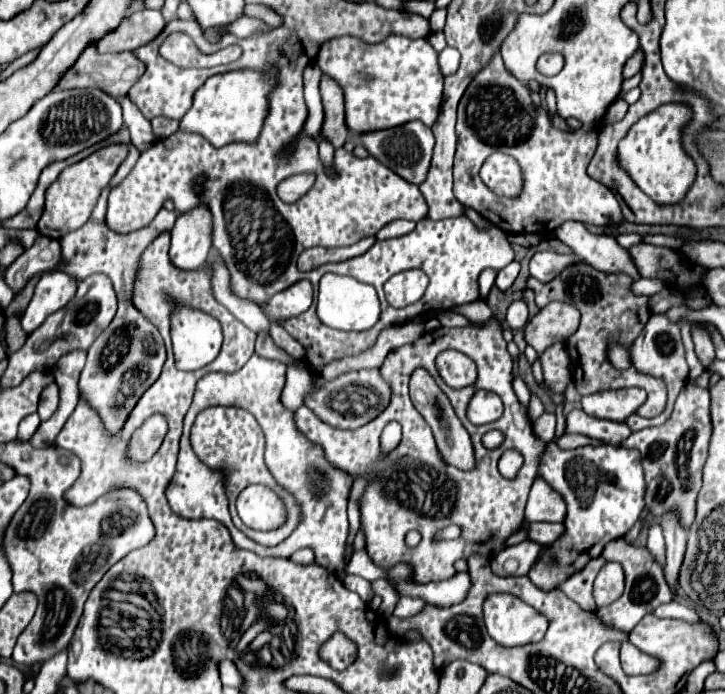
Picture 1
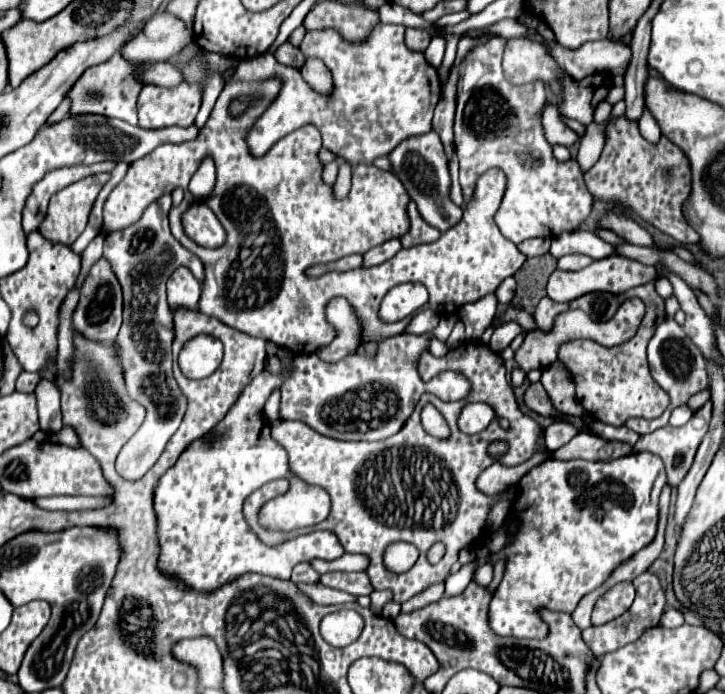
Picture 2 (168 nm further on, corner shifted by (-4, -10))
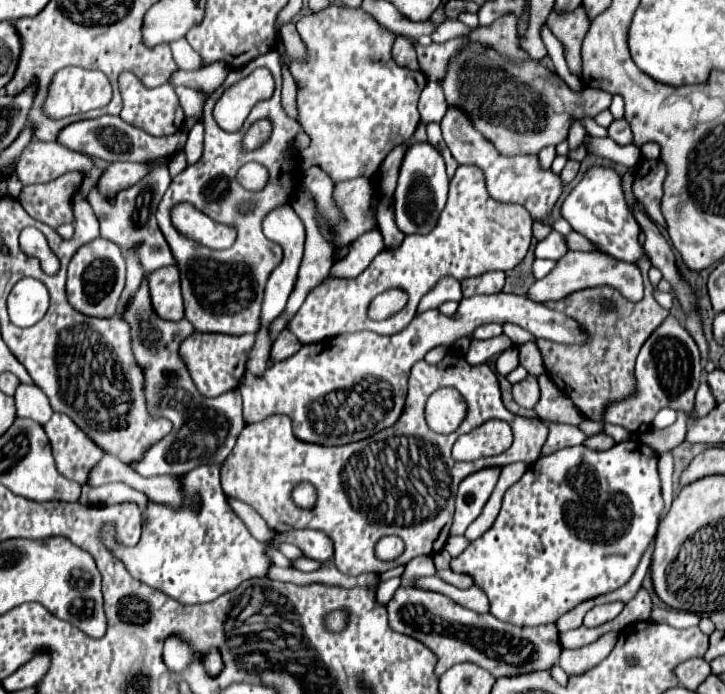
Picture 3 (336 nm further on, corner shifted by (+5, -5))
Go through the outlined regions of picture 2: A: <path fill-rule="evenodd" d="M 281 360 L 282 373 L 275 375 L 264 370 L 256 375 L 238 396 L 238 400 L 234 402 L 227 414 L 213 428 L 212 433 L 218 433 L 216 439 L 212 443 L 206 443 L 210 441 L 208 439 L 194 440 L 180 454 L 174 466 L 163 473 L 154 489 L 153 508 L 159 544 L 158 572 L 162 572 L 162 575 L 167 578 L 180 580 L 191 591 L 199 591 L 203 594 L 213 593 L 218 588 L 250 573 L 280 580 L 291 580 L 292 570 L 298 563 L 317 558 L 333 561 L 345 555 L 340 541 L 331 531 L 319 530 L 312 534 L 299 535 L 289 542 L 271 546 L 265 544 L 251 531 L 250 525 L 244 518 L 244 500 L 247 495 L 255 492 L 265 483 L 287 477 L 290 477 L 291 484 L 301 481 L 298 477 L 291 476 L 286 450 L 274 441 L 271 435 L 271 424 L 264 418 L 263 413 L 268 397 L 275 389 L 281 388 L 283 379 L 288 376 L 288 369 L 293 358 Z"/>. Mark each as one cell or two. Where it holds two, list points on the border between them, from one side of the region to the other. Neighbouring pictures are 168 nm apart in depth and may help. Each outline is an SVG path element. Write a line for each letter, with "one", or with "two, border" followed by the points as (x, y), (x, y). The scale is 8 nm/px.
A: one

